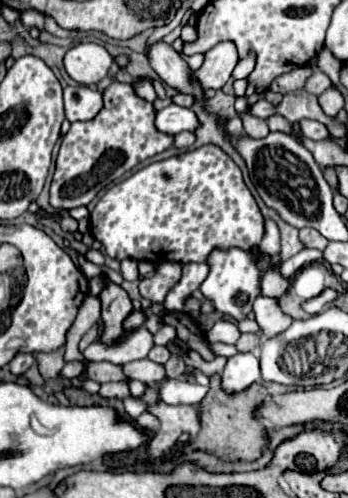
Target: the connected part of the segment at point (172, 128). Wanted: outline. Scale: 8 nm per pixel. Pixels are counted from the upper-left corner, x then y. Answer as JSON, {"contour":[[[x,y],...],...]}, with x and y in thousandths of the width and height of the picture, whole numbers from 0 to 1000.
{"contour":[[[486,209],[463,225],[451,225],[451,237],[445,237],[445,257],[474,269],[514,269],[526,261],[555,265],[566,253],[572,253],[566,233],[543,217],[526,217],[509,209]]]}

